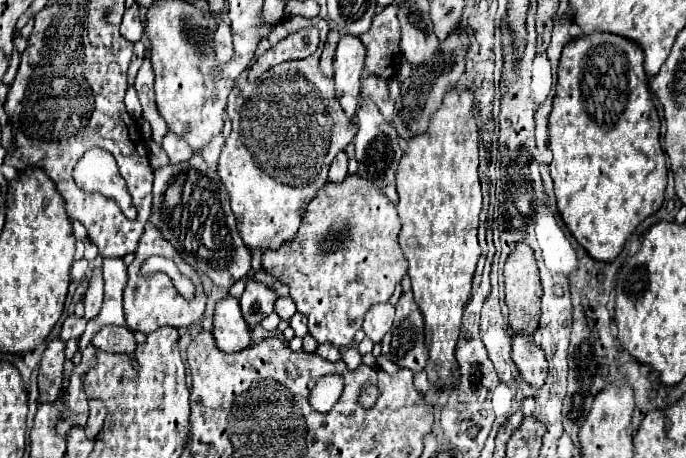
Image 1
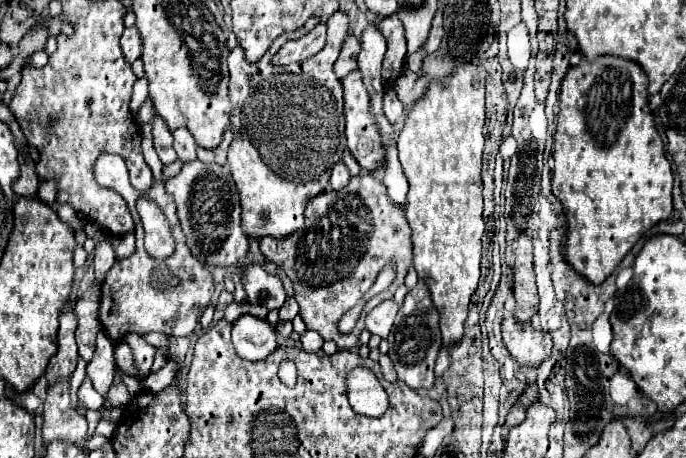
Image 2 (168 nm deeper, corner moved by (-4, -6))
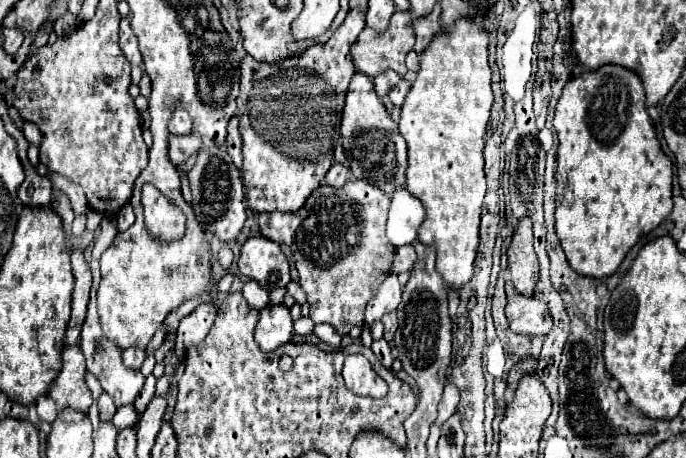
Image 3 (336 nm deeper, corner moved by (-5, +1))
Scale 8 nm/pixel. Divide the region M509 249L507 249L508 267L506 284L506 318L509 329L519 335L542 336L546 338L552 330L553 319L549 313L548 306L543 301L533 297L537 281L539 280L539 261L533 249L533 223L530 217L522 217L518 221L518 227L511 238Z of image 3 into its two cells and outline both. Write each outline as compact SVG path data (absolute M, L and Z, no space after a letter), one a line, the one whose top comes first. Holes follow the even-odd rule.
M522 217L507 249L507 278L516 291L524 297L532 297L539 280L539 261L533 249L533 223L530 217Z
M507 280L505 284L507 297L505 315L509 329L519 335L546 338L553 326L548 306L533 296L527 298L520 295L510 280Z

